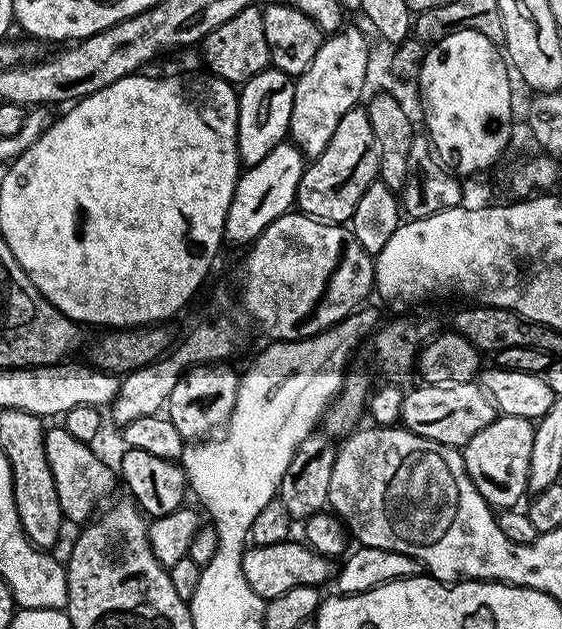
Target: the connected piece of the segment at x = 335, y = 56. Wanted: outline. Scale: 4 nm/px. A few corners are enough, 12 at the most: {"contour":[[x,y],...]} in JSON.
{"contour":[[347,27],[295,80],[288,133],[309,160],[361,102],[368,43]]}

